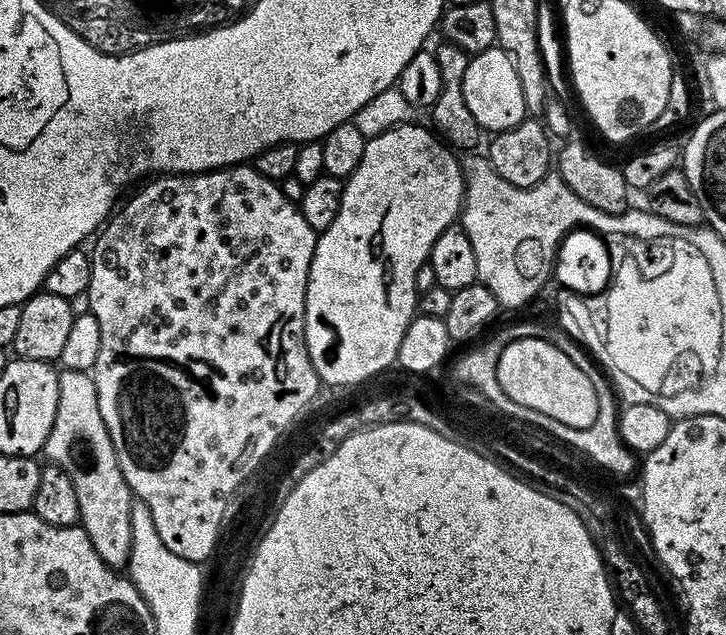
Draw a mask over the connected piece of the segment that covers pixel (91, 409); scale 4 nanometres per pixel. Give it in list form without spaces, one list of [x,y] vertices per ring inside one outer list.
[[[64,370],[60,372],[59,392],[58,392],[58,414],[54,414],[54,426],[48,435],[48,441],[44,443],[43,455],[49,456],[47,459],[59,466],[70,478],[70,482],[74,482],[74,494],[78,494],[78,510],[80,511],[79,527],[86,530],[86,534],[90,538],[90,542],[94,546],[94,550],[98,550],[98,558],[102,558],[102,562],[106,562],[108,567],[117,570],[124,570],[128,567],[128,559],[130,558],[130,550],[132,549],[132,531],[130,530],[130,514],[134,497],[131,490],[128,489],[126,478],[122,478],[122,470],[118,466],[118,454],[114,450],[114,442],[110,442],[110,430],[106,430],[106,422],[102,422],[102,410],[98,410],[98,390],[96,383],[92,381],[91,375],[78,370]]]

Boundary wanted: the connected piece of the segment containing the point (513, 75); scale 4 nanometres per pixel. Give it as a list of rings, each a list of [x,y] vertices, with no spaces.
[[[498,46],[475,53],[469,59],[466,66],[466,78],[462,78],[462,94],[466,97],[466,110],[474,114],[474,122],[478,122],[478,126],[485,133],[505,132],[521,124],[528,116],[526,98],[522,98],[522,82],[518,79],[517,72],[514,71],[514,62],[510,62],[510,58]]]

